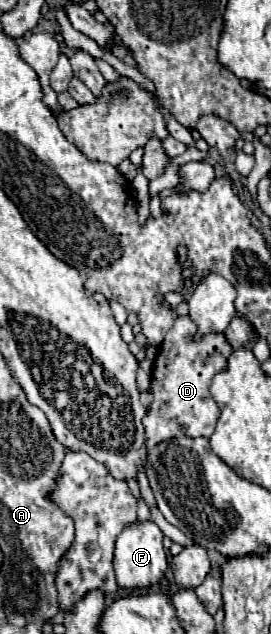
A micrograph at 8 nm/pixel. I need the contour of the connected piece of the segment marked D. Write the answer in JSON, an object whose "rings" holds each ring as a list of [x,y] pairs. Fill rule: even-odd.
{"rings":[[[177,317],[169,333],[165,335],[159,355],[153,365],[151,389],[153,403],[145,415],[145,447],[153,447],[165,439],[173,437],[211,437],[215,431],[215,423],[219,419],[219,407],[209,395],[209,385],[215,373],[227,367],[227,357],[233,347],[227,343],[225,335],[213,333],[201,337],[201,341],[193,341],[197,327],[189,317]]]}

